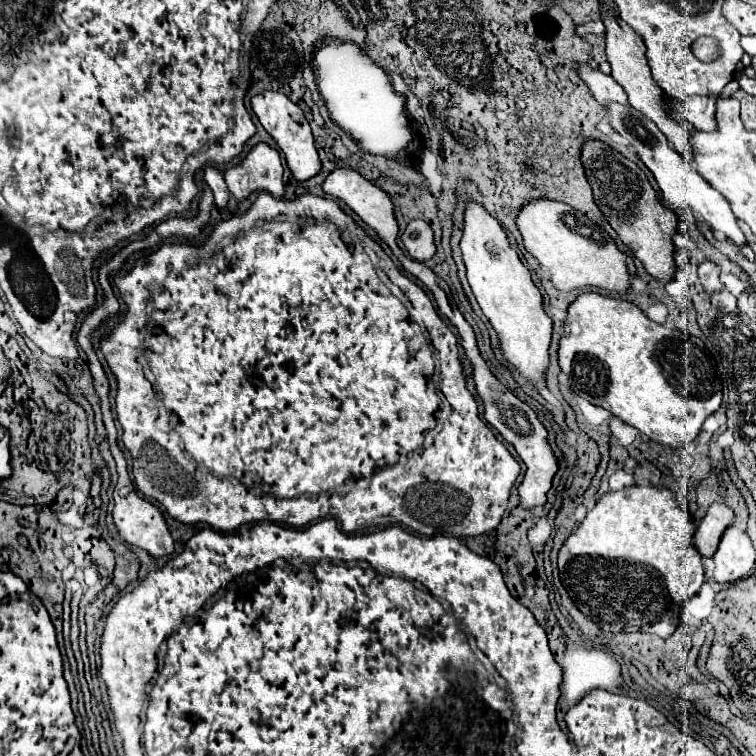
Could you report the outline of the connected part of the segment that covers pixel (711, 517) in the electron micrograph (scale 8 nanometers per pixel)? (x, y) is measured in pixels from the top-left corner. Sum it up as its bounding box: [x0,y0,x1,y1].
[695,504,733,556]

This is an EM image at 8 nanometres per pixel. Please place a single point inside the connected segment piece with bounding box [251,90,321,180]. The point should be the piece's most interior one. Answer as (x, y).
(285, 121)

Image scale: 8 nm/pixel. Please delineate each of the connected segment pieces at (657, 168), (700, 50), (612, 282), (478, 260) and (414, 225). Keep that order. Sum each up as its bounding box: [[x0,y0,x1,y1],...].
[[605,104,745,246],[693,38,717,60],[515,198,635,292],[461,200,551,382],[401,220,437,262]]

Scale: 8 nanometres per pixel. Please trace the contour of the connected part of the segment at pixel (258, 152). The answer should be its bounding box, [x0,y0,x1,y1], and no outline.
[225,142,285,200]

